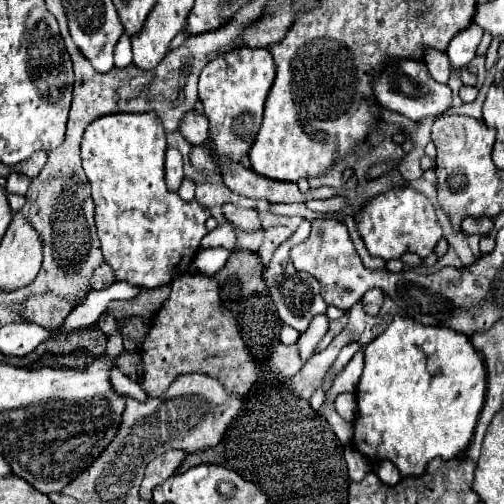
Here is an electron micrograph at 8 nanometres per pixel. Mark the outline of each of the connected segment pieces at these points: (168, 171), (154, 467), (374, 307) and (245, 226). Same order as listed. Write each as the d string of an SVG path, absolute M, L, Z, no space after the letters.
M167 148L167 160L165 160L165 180L169 190L177 192L183 180L183 156L175 148Z
M173 450L173 452L165 452L161 454L159 458L155 458L147 470L145 470L145 478L141 482L141 488L139 488L139 496L141 500L151 500L151 492L155 486L163 484L181 464L183 460L183 452L181 450Z
M373 288L373 290L367 290L365 296L361 298L361 304L363 304L363 310L369 314L369 316L377 316L381 306L383 306L383 292L379 288Z
M225 204L223 214L239 230L259 230L261 228L257 210L247 210L247 208L239 208L233 204Z

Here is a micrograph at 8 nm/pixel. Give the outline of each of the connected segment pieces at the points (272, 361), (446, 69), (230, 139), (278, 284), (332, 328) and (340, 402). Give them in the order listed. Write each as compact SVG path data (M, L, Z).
M181 274L171 283L171 294L150 324L141 346L143 360L143 390L159 398L181 374L207 374L219 378L231 394L247 394L263 380L285 380L303 368L297 344L277 344L265 362L257 362L241 338L239 326L231 310L219 298L219 284L215 278L199 274Z
M425 48L423 60L425 60L432 78L439 83L446 84L451 74L447 54L441 50L435 50L435 48Z
M267 48L237 50L235 54L225 54L223 58L217 58L215 62L209 62L207 68L203 68L203 74L199 78L199 100L205 108L211 138L217 148L215 152L219 156L231 158L231 160L241 160L249 152L249 148L257 136L257 130L261 126L265 98L273 86L273 80L275 80L275 62L273 62L273 56L269 54Z
M293 240L281 244L275 254L273 254L273 260L269 266L265 266L265 272L263 272L263 278L271 290L271 298L275 300L277 304L277 312L279 312L279 318L281 322L293 326L295 330L299 332L305 332L307 326L311 324L311 320L317 316L317 314L323 314L327 310L327 304L325 300L321 298L319 294L319 282L315 278L311 278L309 274L301 274L295 270L291 258L289 258L289 250L293 248Z
M343 316L343 318L339 318L339 320L331 320L329 322L329 330L327 330L327 334L321 338L321 342L317 344L317 348L315 348L315 352L321 352L321 350L325 350L327 346L329 346L329 342L345 328L345 324L347 324L347 316Z
M351 392L339 394L337 400L335 400L335 408L337 408L337 412L339 412L345 420L355 420L355 412L357 412L355 394L351 394Z

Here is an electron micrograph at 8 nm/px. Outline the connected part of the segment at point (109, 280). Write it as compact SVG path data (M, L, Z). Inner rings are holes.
M103 262L99 268L95 268L95 272L93 272L87 288L89 288L89 290L101 290L101 288L111 286L113 282L117 282L115 272L111 270L111 266L109 266L107 262Z

